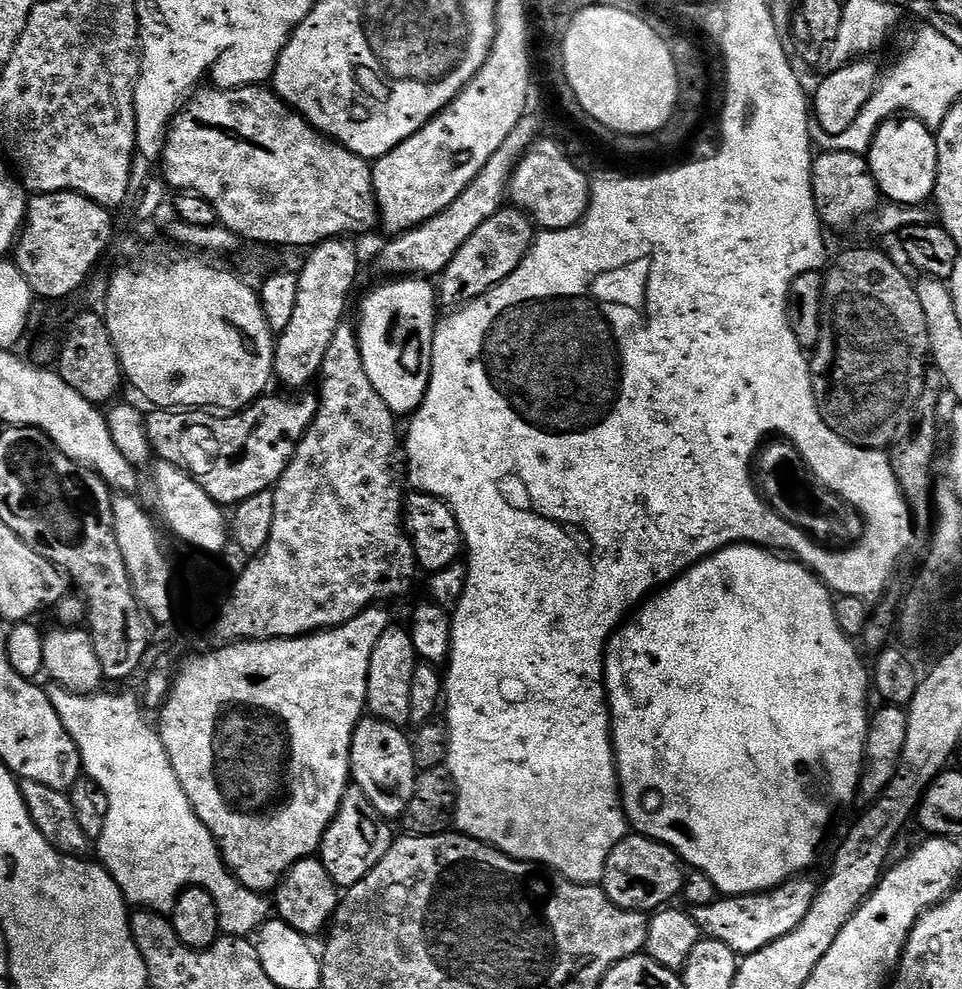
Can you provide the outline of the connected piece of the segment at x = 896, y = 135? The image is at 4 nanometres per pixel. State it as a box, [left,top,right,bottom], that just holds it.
[866,115,938,204]

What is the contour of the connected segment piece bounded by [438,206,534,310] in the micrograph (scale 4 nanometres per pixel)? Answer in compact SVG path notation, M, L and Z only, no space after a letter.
M505 206L494 218L486 218L474 234L454 254L454 262L446 266L446 270L438 277L438 300L445 309L455 310L476 300L482 294L497 288L507 276L514 274L514 270L524 260L524 256L532 247L534 239L534 225L519 208Z

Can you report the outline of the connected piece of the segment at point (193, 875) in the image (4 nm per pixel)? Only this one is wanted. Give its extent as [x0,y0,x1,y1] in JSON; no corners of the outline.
[46,682,269,937]

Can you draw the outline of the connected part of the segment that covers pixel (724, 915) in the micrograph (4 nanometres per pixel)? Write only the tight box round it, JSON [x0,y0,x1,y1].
[691,875,817,957]

